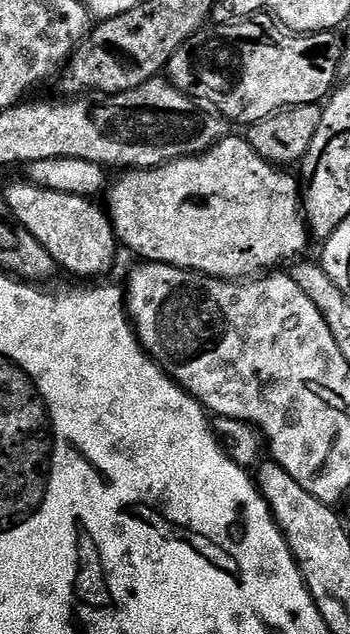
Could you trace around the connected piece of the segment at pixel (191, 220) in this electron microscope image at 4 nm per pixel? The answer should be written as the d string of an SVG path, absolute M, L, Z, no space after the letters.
M226 136L221 141L216 142L211 149L202 154L196 154L190 158L180 158L174 162L168 162L162 166L152 168L129 168L124 171L125 174L117 183L110 185L107 190L109 194L109 206L107 213L110 222L113 224L113 230L117 234L118 243L125 246L133 254L138 254L138 259L147 262L162 262L168 266L174 266L180 270L194 270L197 274L206 274L212 278L227 278L230 280L249 280L254 276L264 275L266 272L276 271L286 262L292 263L300 259L301 254L311 243L311 235L303 213L303 190L299 185L298 179L293 178L288 169L274 166L272 162L263 160L255 148L244 137L232 138Z

